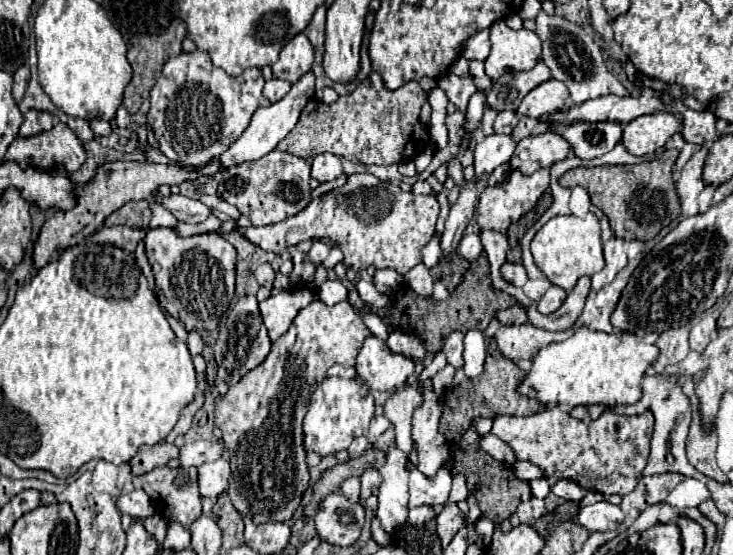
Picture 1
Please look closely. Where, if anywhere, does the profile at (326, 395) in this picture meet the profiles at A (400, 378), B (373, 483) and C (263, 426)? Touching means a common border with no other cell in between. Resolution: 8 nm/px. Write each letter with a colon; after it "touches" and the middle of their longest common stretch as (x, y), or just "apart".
A: touches (366, 384)
B: apart
C: touches (304, 416)

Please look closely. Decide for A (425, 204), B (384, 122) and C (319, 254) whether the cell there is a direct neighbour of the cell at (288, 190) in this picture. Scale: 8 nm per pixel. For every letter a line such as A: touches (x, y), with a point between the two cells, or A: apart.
A: touches (284, 219)
B: touches (290, 153)
C: apart

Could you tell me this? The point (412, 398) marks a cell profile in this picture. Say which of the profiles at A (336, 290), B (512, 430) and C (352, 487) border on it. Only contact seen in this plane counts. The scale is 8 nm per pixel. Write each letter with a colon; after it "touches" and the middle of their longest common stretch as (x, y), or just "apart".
A: apart
B: apart
C: apart

